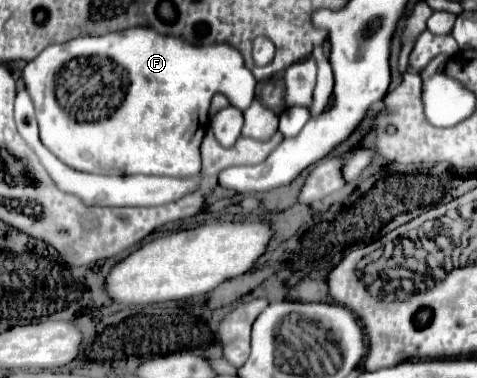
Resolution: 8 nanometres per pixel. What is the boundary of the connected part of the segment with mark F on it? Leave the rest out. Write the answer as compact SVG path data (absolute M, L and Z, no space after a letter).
M130 27L118 33L108 33L100 37L76 37L68 43L60 45L50 45L46 47L36 59L32 59L22 73L22 79L26 83L26 89L36 105L36 119L40 127L40 139L42 143L68 167L80 169L86 173L100 173L100 175L132 175L132 173L148 173L148 175L170 175L170 177L190 177L192 173L202 169L202 159L200 159L200 143L208 127L208 109L212 103L212 97L216 93L222 93L230 99L230 103L244 111L250 107L250 103L256 99L256 79L246 69L242 53L228 45L228 43L214 43L214 45L194 45L188 43L182 37L170 37L170 35L160 35L152 31L150 27Z

